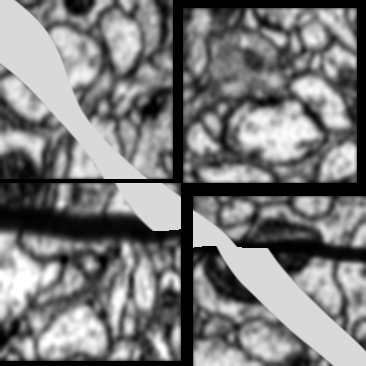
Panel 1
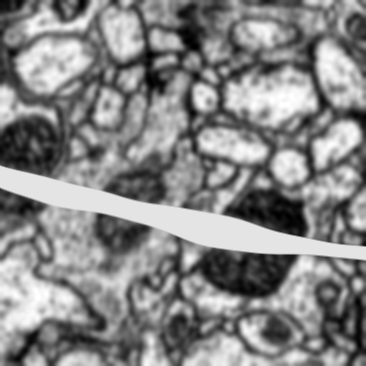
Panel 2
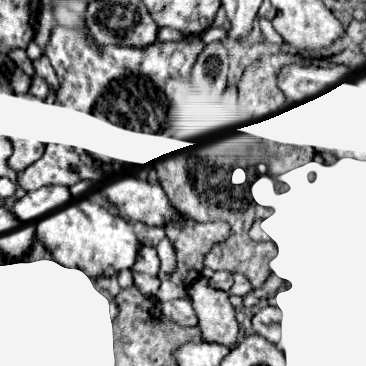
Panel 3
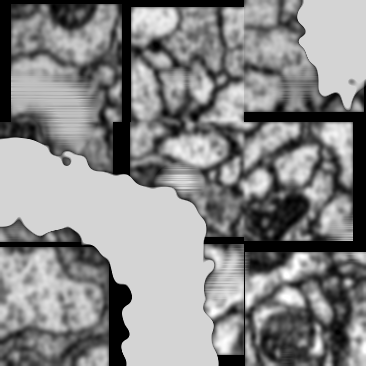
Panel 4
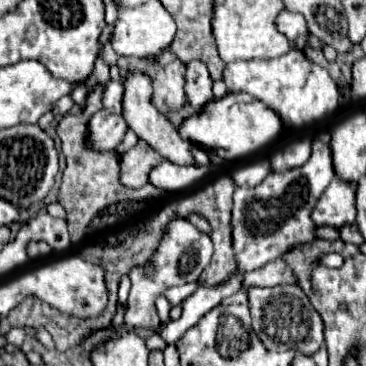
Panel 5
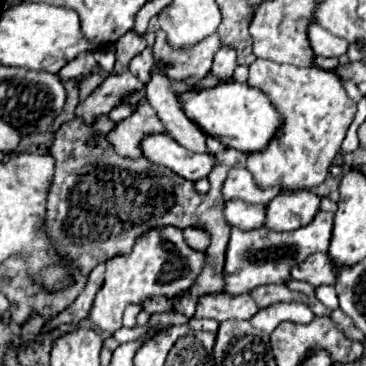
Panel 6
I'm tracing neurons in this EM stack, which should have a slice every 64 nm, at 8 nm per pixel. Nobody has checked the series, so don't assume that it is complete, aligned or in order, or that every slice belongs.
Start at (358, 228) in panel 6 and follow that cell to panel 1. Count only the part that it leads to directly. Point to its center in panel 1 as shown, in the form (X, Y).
(323, 99)

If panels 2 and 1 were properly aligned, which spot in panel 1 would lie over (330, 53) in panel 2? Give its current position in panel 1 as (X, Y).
(319, 93)

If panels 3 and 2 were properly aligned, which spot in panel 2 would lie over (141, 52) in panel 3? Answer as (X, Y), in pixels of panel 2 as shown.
(252, 307)

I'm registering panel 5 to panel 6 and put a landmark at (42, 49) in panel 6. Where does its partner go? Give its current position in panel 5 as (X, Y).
(12, 107)

